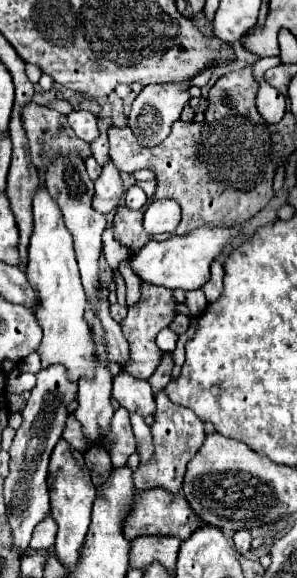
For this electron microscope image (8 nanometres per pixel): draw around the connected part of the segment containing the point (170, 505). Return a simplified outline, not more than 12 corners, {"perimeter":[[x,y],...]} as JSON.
{"perimeter":[[138,492],[126,538],[186,540],[206,524],[182,494]]}

